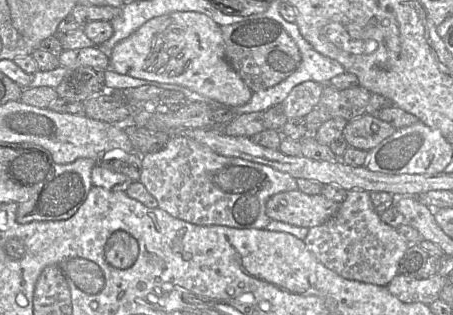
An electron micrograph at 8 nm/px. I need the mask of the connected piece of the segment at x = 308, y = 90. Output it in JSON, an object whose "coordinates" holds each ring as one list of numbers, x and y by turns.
{"coordinates":[[306,81,296,85,282,102,287,119,305,117,318,103,324,85]]}

